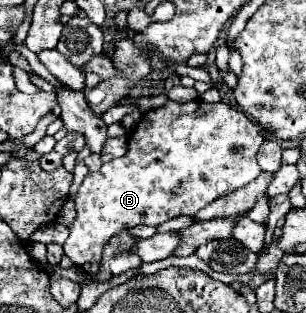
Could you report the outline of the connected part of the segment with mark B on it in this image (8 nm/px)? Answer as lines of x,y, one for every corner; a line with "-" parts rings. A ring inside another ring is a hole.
168,99
162,107
142,115
134,131
128,135
128,151
124,157
108,161
98,171
86,175
74,199
78,215
70,225
70,237
64,243
64,253
78,267
86,263
100,263
104,245
118,235
118,231
136,225
156,227
174,217
196,215
196,211
214,199
248,185
262,173
256,163
256,153
262,141
264,137
258,123
252,123
242,111
226,103
206,103
202,99
176,103

